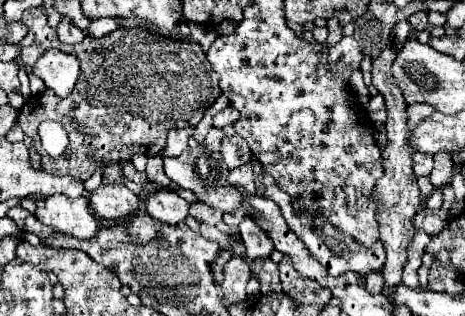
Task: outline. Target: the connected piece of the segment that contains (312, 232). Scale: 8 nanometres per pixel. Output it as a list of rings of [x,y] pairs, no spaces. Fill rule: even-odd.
[[[264,172],[262,174],[262,182],[264,182],[264,196],[274,200],[284,218],[286,218],[286,224],[290,226],[292,232],[296,232],[296,236],[306,244],[306,248],[310,250],[310,254],[332,274],[332,276],[338,276],[338,274],[344,274],[344,272],[358,272],[358,274],[368,274],[372,270],[380,270],[384,266],[384,260],[386,260],[386,252],[382,248],[382,242],[376,242],[374,246],[366,248],[366,246],[358,246],[358,242],[354,242],[354,238],[348,238],[346,240],[346,234],[342,234],[342,230],[338,232],[336,226],[330,226],[330,222],[326,222],[324,216],[320,214],[310,214],[310,212],[300,212],[296,214],[294,208],[292,208],[292,202],[290,202],[290,196],[286,196],[286,192],[282,188],[278,188],[274,184],[274,180]]]

